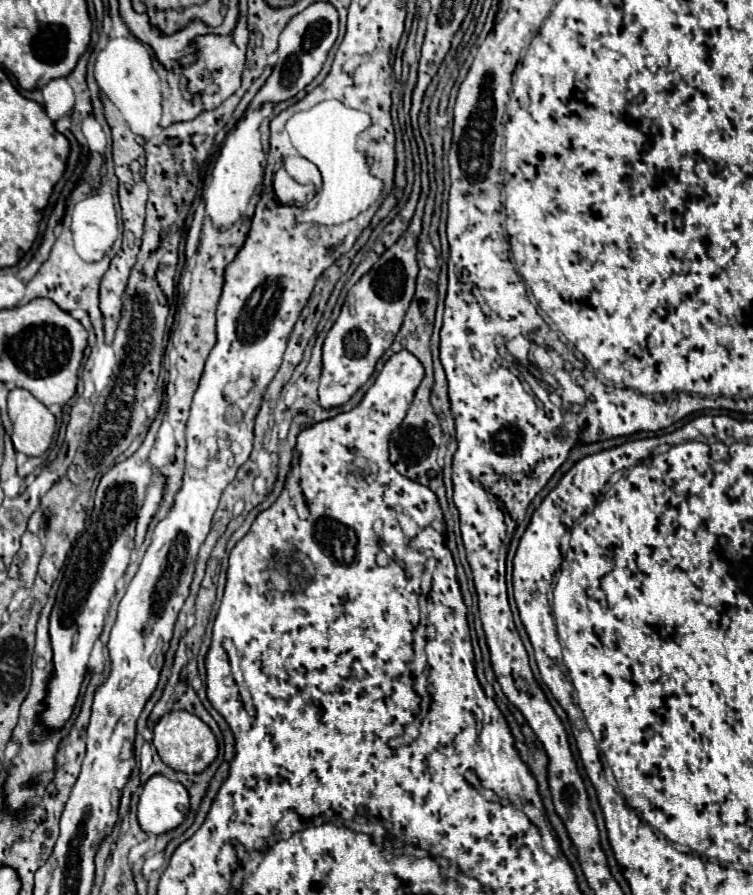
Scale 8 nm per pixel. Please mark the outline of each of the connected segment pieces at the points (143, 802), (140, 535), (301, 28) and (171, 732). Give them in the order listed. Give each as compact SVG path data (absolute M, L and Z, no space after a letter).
M155 774L143 784L137 814L139 824L147 834L165 834L185 820L189 806L189 794L181 782Z
M155 474L151 486L147 488L147 498L145 498L145 504L139 512L139 518L137 518L137 534L135 534L135 544L141 546L143 540L145 540L145 532L147 532L147 526L151 522L151 518L155 516L155 512L159 510L161 502L163 502L163 492L165 492L165 486L167 486L167 478L163 474Z
M315 2L309 8L305 8L301 14L297 14L281 32L279 60L271 76L263 84L263 88L249 104L249 110L257 110L265 104L279 104L283 100L289 100L297 92L301 92L307 84L311 84L311 80L321 72L321 66L327 60L327 54L335 44L335 40L337 40L337 10L329 2Z
M177 710L177 712L171 712L167 716L163 716L159 720L159 724L155 726L153 730L153 744L161 756L161 760L173 768L173 770L181 770L181 772L203 772L219 754L219 746L217 746L217 738L215 734L211 732L211 728L199 720L195 714L191 712L183 712L183 710Z

